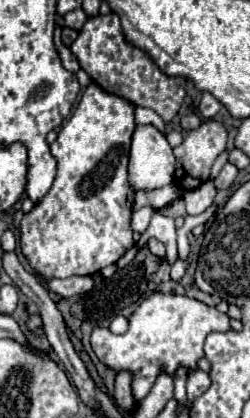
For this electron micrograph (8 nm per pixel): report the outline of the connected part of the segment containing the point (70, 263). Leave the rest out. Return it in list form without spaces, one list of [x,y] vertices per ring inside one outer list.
[[[94,82],[88,84],[72,118],[60,128],[56,142],[50,146],[58,160],[56,180],[44,200],[38,202],[20,223],[20,248],[36,274],[42,274],[44,278],[68,278],[76,274],[92,276],[104,266],[114,264],[134,246],[130,228],[134,190],[128,184],[128,150],[134,130],[134,106],[120,96],[108,94]]]

